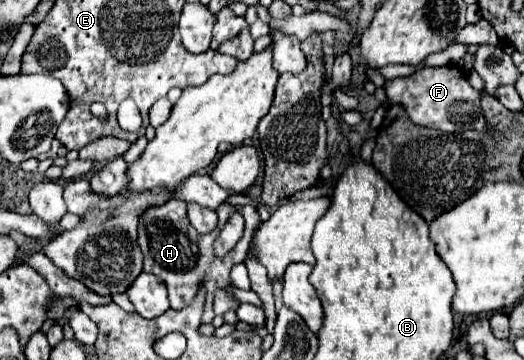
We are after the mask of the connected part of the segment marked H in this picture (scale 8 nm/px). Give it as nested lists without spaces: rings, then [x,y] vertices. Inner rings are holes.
[[[171,199],[163,207],[149,209],[139,219],[139,247],[141,247],[143,257],[145,257],[143,269],[147,273],[155,273],[157,277],[163,279],[163,283],[169,289],[169,301],[171,301],[173,309],[183,309],[185,305],[191,303],[191,299],[195,297],[195,293],[199,289],[199,281],[205,275],[207,303],[205,303],[203,323],[211,323],[213,321],[213,317],[215,317],[215,313],[213,313],[213,293],[217,289],[227,289],[227,287],[233,285],[231,277],[229,277],[231,267],[245,259],[245,255],[249,251],[249,245],[251,245],[253,231],[259,225],[259,215],[257,215],[257,209],[253,205],[229,205],[229,203],[223,203],[216,209],[216,213],[218,215],[217,229],[213,229],[207,235],[195,233],[195,229],[191,227],[191,223],[187,221],[187,215],[185,215],[185,201],[181,201],[181,199]],[[235,211],[243,213],[243,217],[245,217],[245,233],[239,239],[237,247],[229,253],[227,259],[217,259],[215,253],[213,253],[213,241],[215,241],[217,233],[225,225],[227,217],[231,217],[231,213],[235,213]]]

